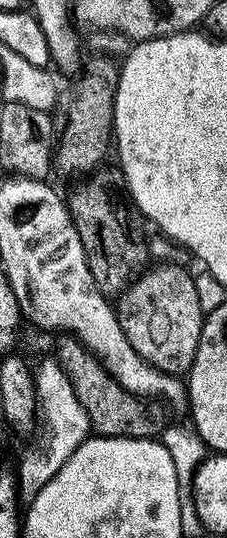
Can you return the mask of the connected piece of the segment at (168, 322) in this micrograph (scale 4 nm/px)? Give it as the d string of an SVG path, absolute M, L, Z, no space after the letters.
M178 265L147 267L117 298L117 317L128 343L160 372L189 374L192 359L196 359L204 314L196 295L194 276Z

